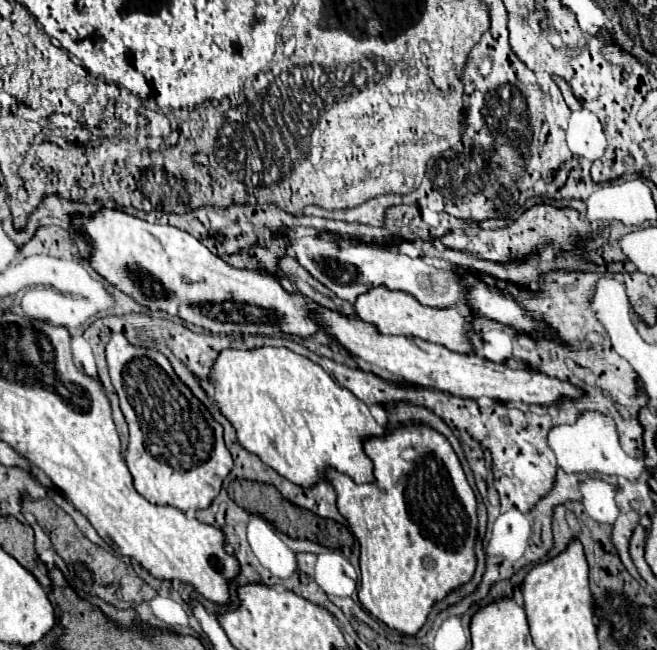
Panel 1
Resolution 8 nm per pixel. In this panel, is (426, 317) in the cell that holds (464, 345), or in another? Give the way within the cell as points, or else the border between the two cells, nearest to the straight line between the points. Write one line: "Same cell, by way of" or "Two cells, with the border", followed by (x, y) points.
Same cell, by way of (444, 335)

